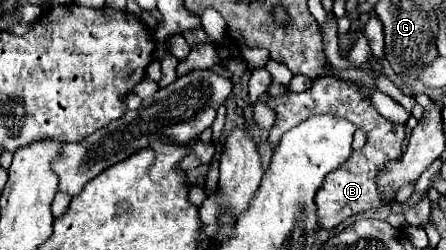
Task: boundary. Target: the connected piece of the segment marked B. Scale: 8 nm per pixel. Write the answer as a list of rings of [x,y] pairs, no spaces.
[[[319,76],[317,80],[313,80],[313,86],[301,94],[289,92],[281,98],[269,98],[269,108],[277,112],[277,120],[269,134],[271,146],[277,146],[281,136],[293,126],[297,126],[299,120],[307,120],[313,114],[333,114],[333,116],[345,118],[357,128],[365,130],[367,134],[367,144],[361,150],[353,152],[349,160],[343,164],[343,168],[337,168],[335,172],[327,174],[315,196],[317,218],[321,228],[331,230],[353,214],[367,212],[385,204],[379,200],[379,192],[375,188],[375,176],[377,176],[377,170],[383,166],[383,162],[395,160],[403,154],[403,140],[405,140],[403,124],[393,124],[387,118],[383,118],[355,86],[349,86],[347,82],[337,80],[335,76]]]

